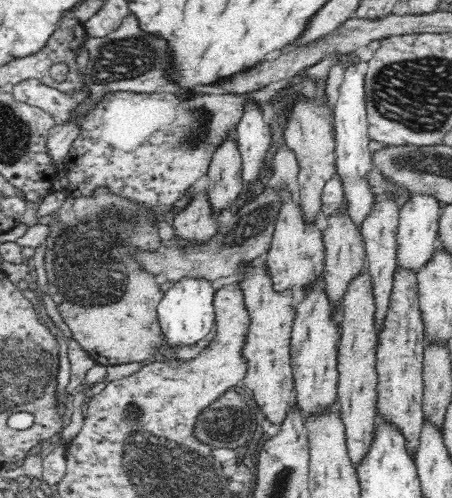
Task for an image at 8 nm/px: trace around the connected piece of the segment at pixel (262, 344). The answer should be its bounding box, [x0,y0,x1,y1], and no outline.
[240,268,296,426]

